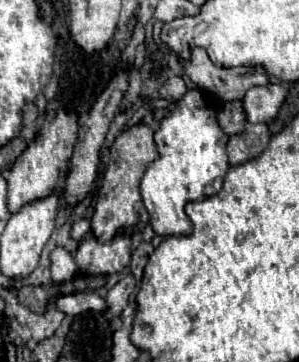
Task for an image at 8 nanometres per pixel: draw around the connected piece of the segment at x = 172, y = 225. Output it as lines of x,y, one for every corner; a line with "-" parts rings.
188,90
186,96
178,100
176,108
162,120
154,140
162,158
156,158
146,168
140,182
140,194
150,214
150,224
160,236
188,236
192,224
184,214
184,206
192,200
214,196
222,188
224,174
230,168
226,156
228,136
218,126
216,110
204,104
204,94

